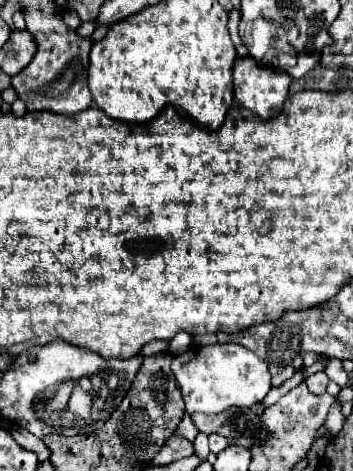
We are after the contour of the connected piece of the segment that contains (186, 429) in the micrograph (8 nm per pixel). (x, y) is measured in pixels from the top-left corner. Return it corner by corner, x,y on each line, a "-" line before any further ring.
187,413
183,415
181,423
177,425
177,429
175,429
175,435
179,435
179,437
185,437
187,441
195,441
195,435
197,435
197,431
195,431
195,425
191,423
191,419
189,419
189,415
187,415

